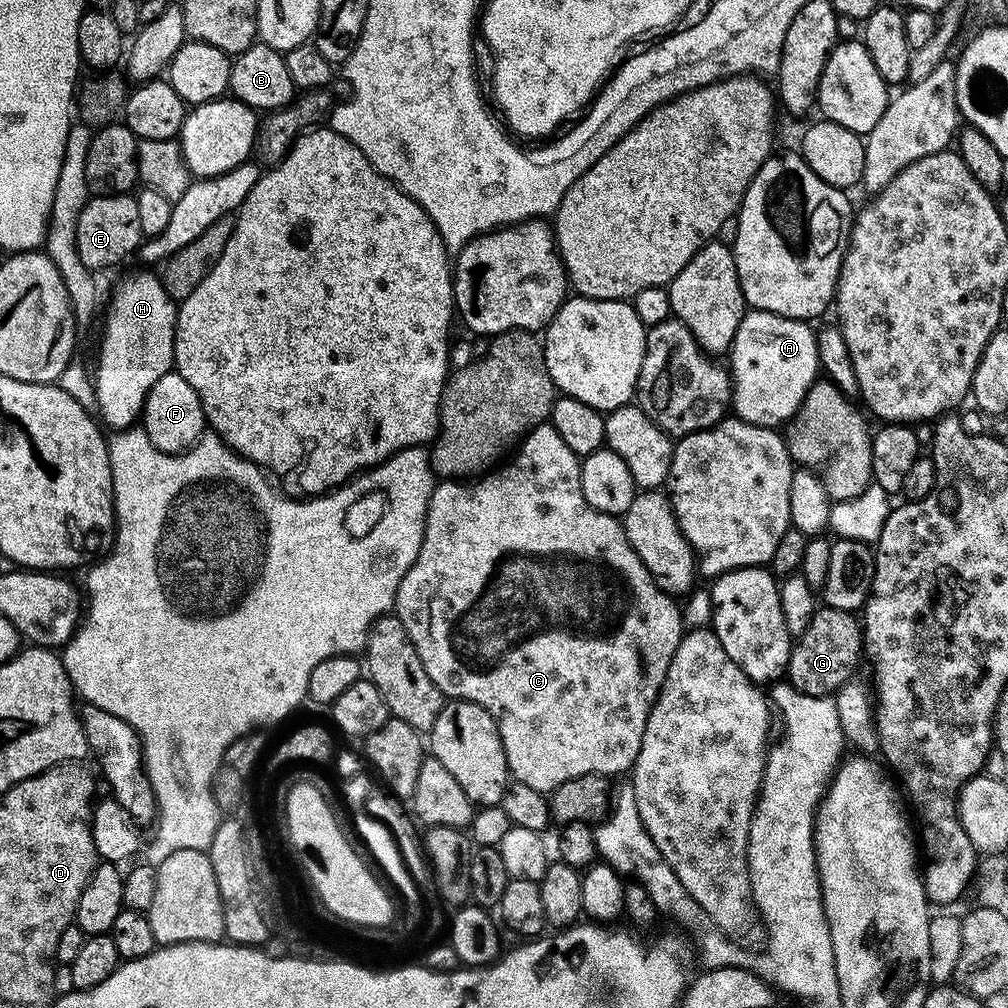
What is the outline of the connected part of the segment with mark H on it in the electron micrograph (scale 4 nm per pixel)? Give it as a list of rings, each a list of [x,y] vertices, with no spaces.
[[[152,270],[128,276],[116,288],[108,313],[104,316],[104,337],[100,340],[100,357],[94,368],[94,383],[99,406],[98,416],[112,430],[127,430],[141,419],[141,412],[151,387],[174,368],[174,330],[176,329],[177,301],[164,288],[159,275]]]

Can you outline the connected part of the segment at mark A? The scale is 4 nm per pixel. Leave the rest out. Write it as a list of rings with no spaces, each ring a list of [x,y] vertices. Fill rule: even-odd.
[[[745,311],[730,349],[732,408],[739,419],[763,428],[776,428],[792,419],[820,372],[816,332],[808,328],[811,327],[805,321],[789,320],[786,316],[775,316],[773,312]]]

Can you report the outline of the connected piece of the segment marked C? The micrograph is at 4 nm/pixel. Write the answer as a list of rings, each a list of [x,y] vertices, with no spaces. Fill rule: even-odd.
[[[545,422],[539,424],[535,430],[524,437],[518,451],[503,466],[497,467],[495,470],[489,471],[487,474],[481,475],[471,482],[444,480],[433,487],[432,497],[428,503],[426,522],[424,523],[424,541],[418,550],[418,558],[412,563],[410,570],[406,570],[406,574],[398,586],[394,615],[401,620],[406,634],[409,635],[410,642],[414,644],[414,650],[418,652],[418,657],[421,658],[426,674],[430,676],[430,680],[434,682],[434,686],[441,691],[441,694],[445,698],[451,698],[452,700],[469,700],[472,703],[477,703],[478,706],[484,707],[496,720],[496,724],[500,729],[501,742],[505,750],[511,779],[517,784],[530,786],[530,790],[538,790],[539,792],[550,794],[555,788],[562,786],[562,782],[570,782],[574,778],[585,776],[586,774],[598,774],[599,776],[616,778],[619,772],[627,773],[632,765],[636,763],[638,750],[642,746],[642,734],[646,730],[646,722],[648,721],[652,704],[657,696],[660,695],[660,687],[666,678],[666,670],[670,666],[670,658],[674,658],[674,650],[678,650],[678,642],[686,631],[684,618],[681,616],[681,609],[681,605],[673,597],[669,596],[666,592],[660,591],[659,586],[652,580],[652,575],[646,570],[646,566],[642,566],[642,560],[638,558],[635,550],[628,545],[623,523],[610,513],[599,512],[587,504],[581,488],[581,461],[570,450],[570,446],[566,446],[566,442],[562,442],[562,438],[558,438],[558,430],[554,430],[551,423]]]

